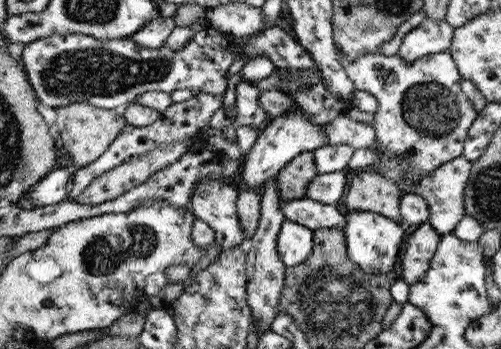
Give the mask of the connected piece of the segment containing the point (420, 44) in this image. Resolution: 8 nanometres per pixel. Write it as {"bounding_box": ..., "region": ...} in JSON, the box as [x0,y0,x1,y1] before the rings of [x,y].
{"bounding_box":[397,18,454,63],"region":[[[446,18],[425,19],[403,37],[397,54],[410,63],[429,53],[448,51],[453,35],[454,28]]]}

